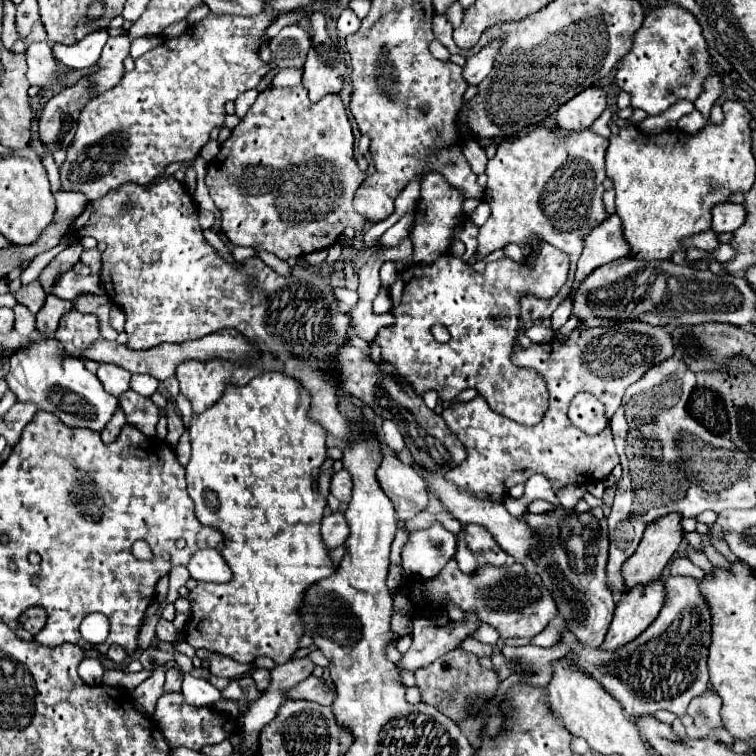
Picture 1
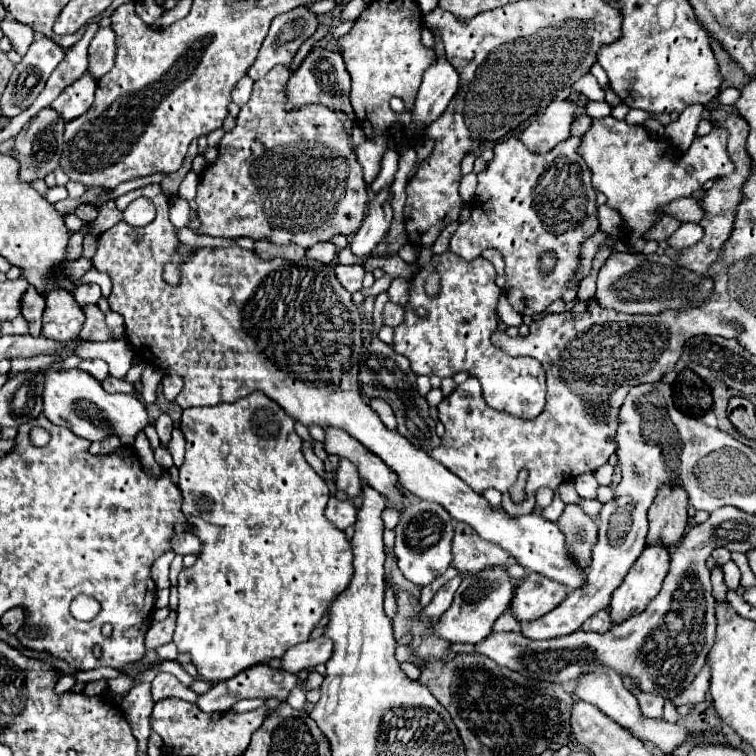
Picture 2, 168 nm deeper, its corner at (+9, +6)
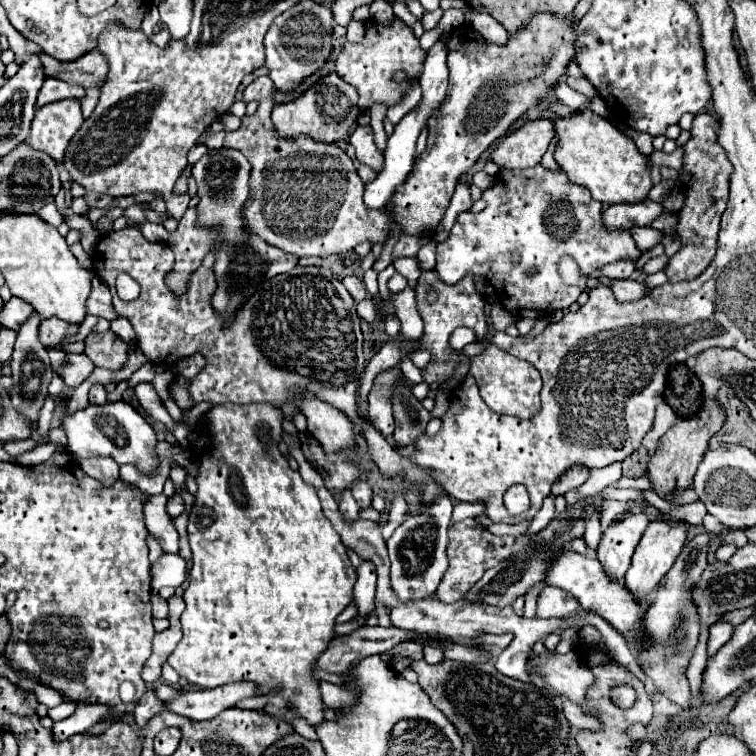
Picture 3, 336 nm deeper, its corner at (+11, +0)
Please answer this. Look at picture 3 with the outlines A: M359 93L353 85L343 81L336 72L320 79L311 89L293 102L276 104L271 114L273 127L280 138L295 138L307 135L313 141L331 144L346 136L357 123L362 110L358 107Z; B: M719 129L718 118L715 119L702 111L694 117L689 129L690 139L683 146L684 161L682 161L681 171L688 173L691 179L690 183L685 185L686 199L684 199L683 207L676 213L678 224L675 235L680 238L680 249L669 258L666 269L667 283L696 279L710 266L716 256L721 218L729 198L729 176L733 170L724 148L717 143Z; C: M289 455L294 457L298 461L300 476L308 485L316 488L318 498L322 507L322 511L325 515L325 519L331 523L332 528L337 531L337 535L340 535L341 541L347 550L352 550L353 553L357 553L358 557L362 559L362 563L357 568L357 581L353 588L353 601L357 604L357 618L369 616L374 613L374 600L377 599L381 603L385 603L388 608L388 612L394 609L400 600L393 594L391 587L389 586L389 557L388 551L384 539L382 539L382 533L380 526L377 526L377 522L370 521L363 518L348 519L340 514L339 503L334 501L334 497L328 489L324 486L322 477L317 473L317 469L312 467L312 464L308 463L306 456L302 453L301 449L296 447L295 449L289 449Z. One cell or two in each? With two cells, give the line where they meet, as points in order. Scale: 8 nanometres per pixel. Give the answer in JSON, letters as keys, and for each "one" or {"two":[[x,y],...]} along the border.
{"A":"one","B":"one","C":{"two":[[363,560],[367,560],[372,564],[376,575],[375,598]]}}

